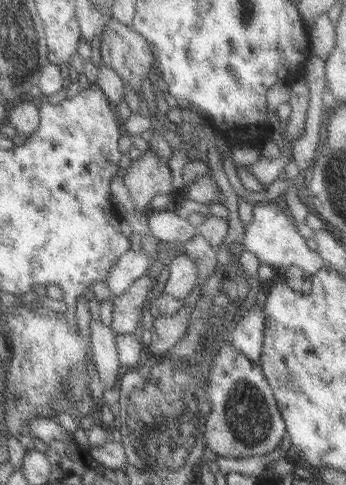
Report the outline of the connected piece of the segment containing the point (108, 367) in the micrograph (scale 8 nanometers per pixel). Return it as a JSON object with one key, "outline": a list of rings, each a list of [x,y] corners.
{"outline":[[[91,321],[90,329],[90,353],[94,371],[98,372],[100,382],[105,389],[114,387],[116,377],[120,373],[119,362],[117,361],[114,333],[101,321]]]}

